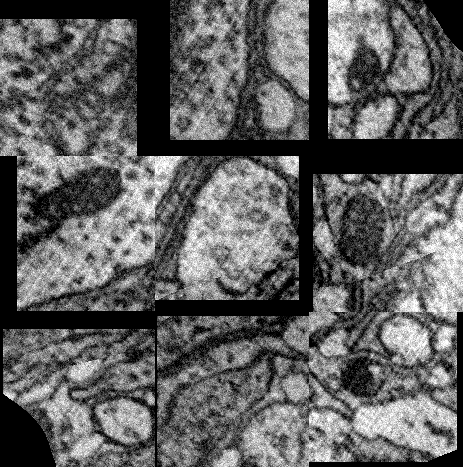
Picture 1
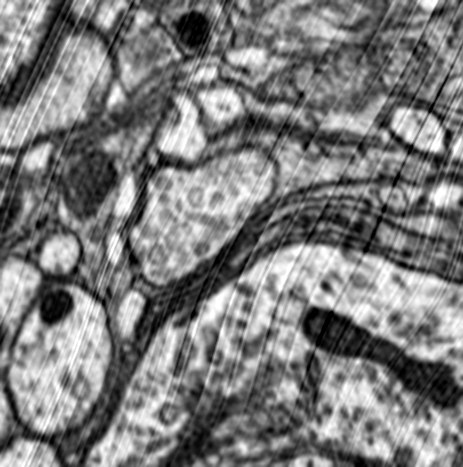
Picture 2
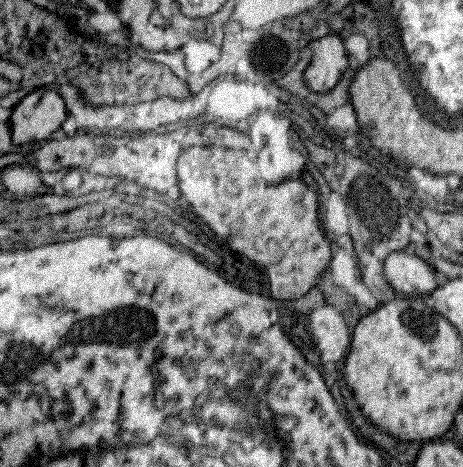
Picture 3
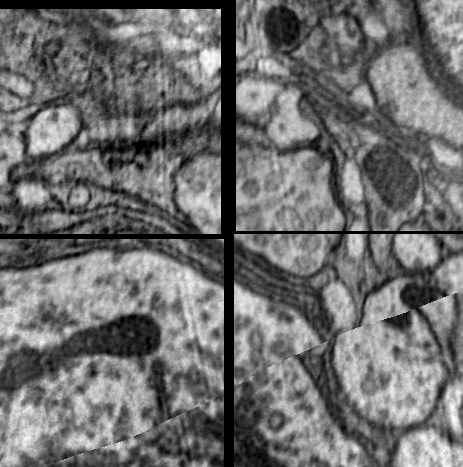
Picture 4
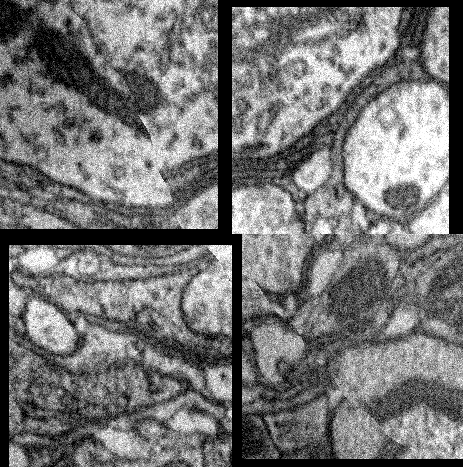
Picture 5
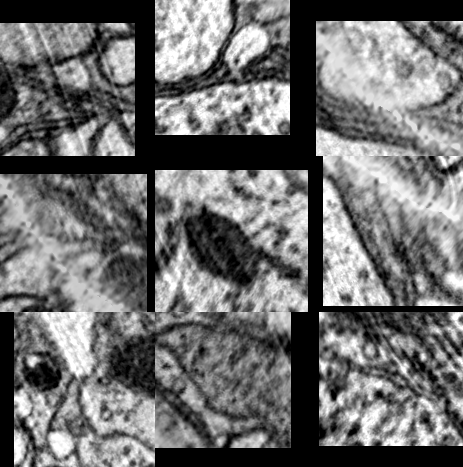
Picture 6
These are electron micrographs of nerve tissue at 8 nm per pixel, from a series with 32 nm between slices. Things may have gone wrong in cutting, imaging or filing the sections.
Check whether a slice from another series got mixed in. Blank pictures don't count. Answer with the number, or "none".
none

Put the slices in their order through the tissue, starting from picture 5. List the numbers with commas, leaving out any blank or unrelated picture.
5, 2, 4, 3, 1, 6

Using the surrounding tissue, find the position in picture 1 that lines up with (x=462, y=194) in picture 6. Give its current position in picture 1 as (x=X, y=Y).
(x=66, y=422)

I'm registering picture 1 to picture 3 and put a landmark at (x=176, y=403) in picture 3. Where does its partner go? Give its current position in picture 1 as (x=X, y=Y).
(x=66, y=119)

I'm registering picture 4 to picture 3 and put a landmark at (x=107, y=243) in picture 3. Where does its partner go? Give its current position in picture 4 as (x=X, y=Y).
(x=111, y=256)

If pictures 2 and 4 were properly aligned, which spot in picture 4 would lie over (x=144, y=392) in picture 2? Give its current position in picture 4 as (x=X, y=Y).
(x=300, y=396)

